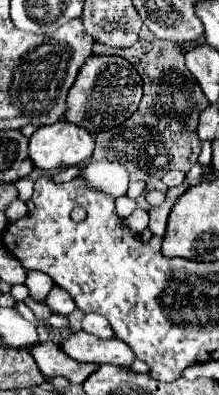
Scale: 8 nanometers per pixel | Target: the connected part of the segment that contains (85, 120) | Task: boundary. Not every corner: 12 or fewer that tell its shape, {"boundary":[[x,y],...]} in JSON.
{"boundary":[[90,56],[64,118],[98,134],[136,112],[142,78],[120,56]]}

